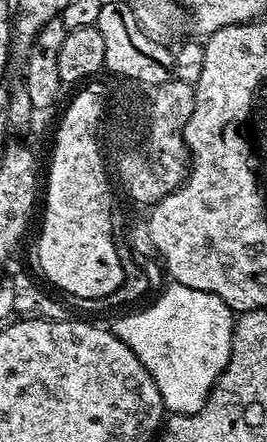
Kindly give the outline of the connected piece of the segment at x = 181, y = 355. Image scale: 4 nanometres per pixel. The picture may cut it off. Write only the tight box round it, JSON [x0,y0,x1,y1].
[112,284,235,415]

